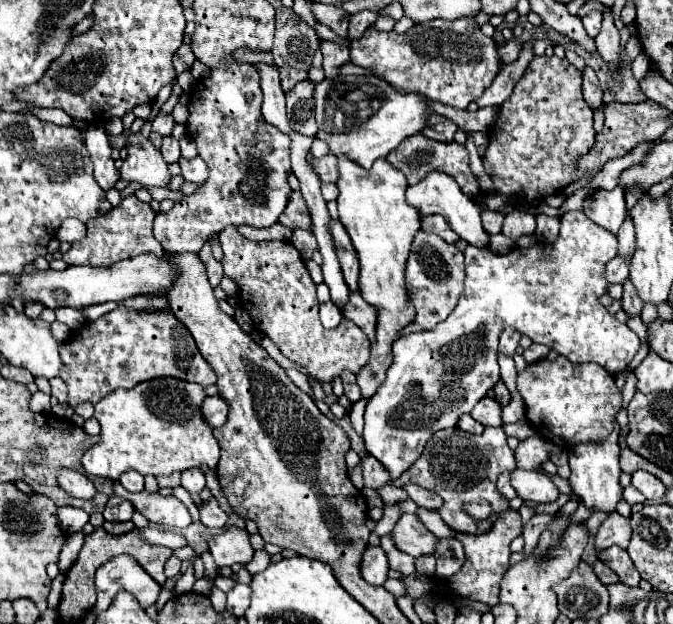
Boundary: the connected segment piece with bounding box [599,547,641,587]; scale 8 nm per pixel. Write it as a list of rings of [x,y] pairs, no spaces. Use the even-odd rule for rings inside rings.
[[[619,547],[603,549],[599,553],[599,559],[619,575],[621,583],[631,585],[631,587],[639,585],[639,581],[641,581],[639,571],[635,569],[635,565],[633,565],[633,561],[631,561],[631,557],[629,557],[629,553],[625,549],[619,549]]]

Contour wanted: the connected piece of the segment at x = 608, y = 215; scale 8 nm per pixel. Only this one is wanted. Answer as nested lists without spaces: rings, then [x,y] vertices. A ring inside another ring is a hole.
[[[615,187],[613,191],[599,191],[587,197],[587,205],[583,213],[599,227],[607,229],[609,233],[617,235],[619,227],[623,225],[627,217],[627,207],[625,207],[625,193],[623,189]]]

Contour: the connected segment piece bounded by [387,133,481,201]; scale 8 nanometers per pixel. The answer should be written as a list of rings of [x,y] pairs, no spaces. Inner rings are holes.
[[[415,133],[411,137],[407,137],[405,141],[401,141],[401,145],[391,151],[387,155],[387,161],[391,165],[395,165],[395,169],[399,169],[405,177],[407,177],[407,183],[413,185],[413,183],[419,183],[425,175],[429,175],[431,171],[439,171],[439,173],[447,173],[451,175],[457,185],[463,189],[463,193],[477,201],[481,197],[481,187],[479,187],[479,179],[471,173],[469,169],[469,153],[463,145],[457,145],[455,141],[453,143],[441,143],[441,141],[431,141],[429,137],[423,137],[421,133]]]

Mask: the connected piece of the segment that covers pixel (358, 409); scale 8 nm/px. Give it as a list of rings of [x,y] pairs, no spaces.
[[[362,398],[361,400],[353,404],[349,412],[351,424],[357,434],[359,434],[361,437],[364,429],[364,413],[366,404],[367,400]]]

